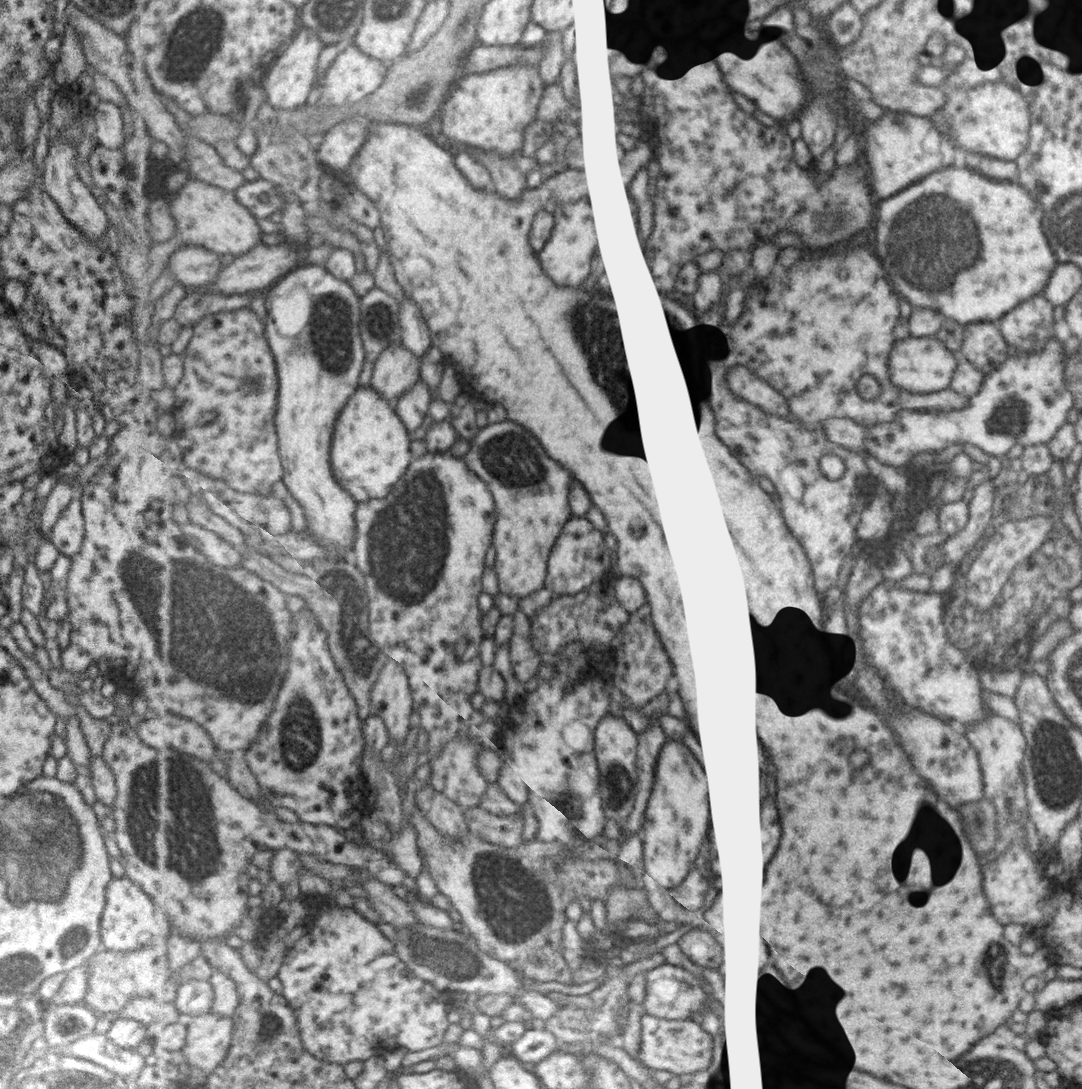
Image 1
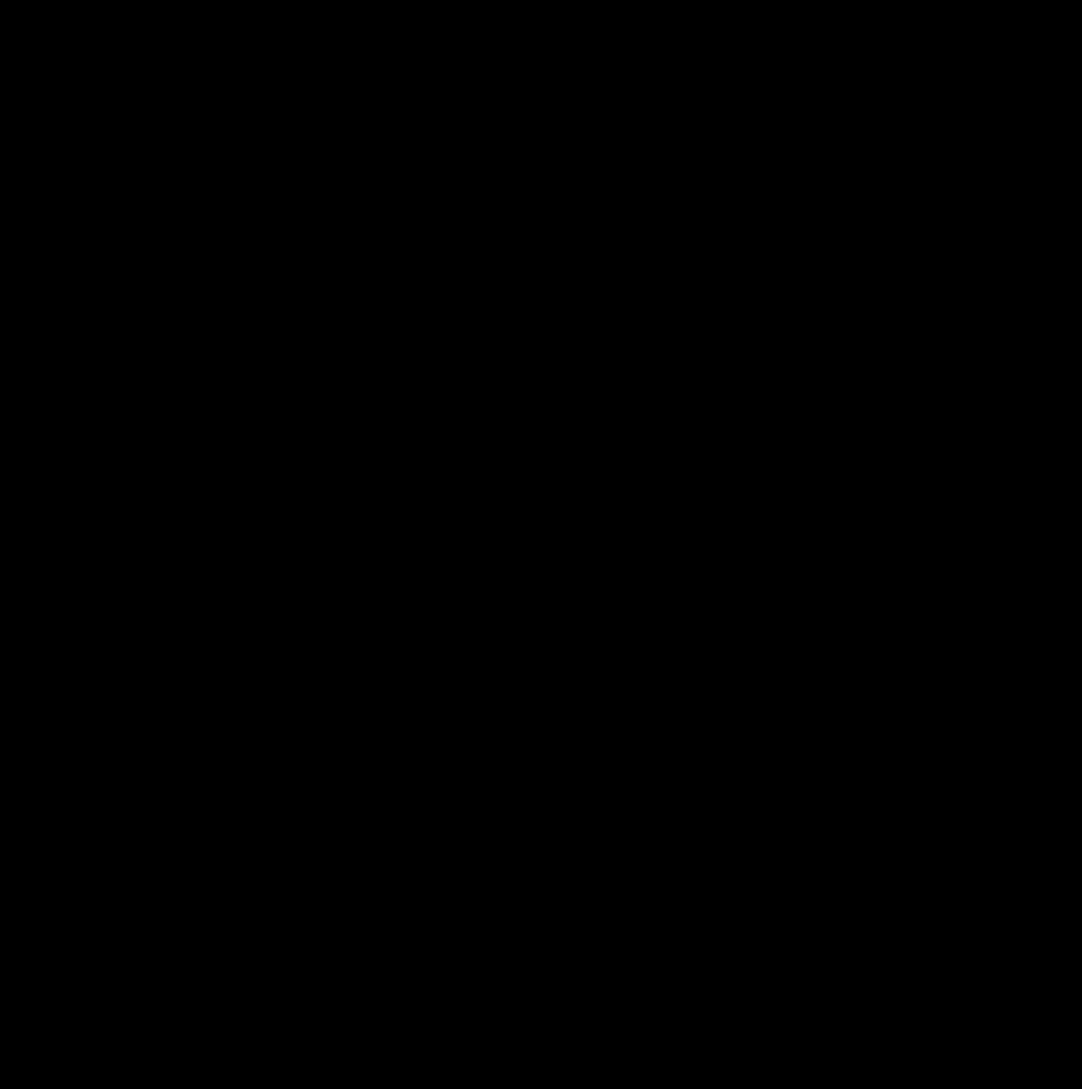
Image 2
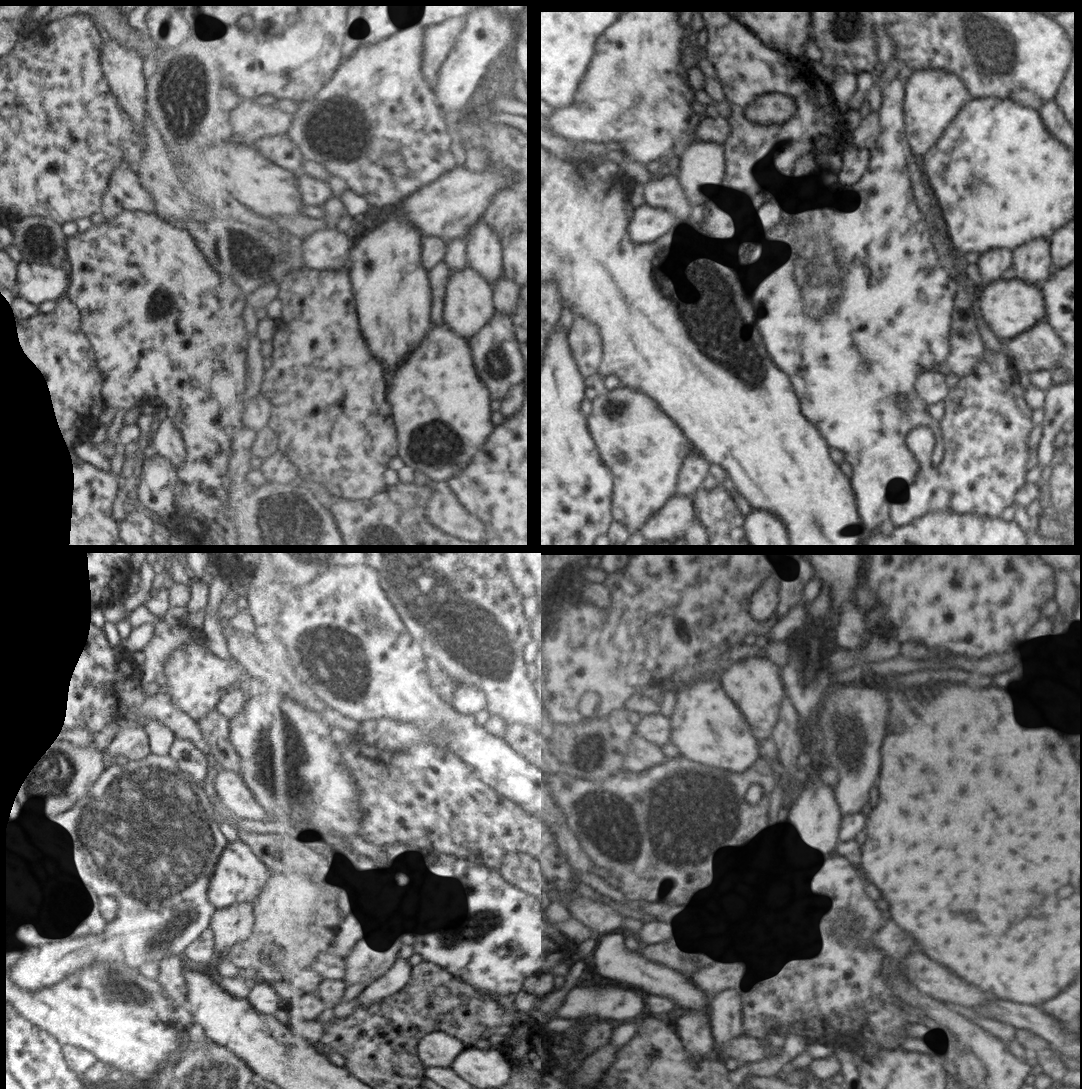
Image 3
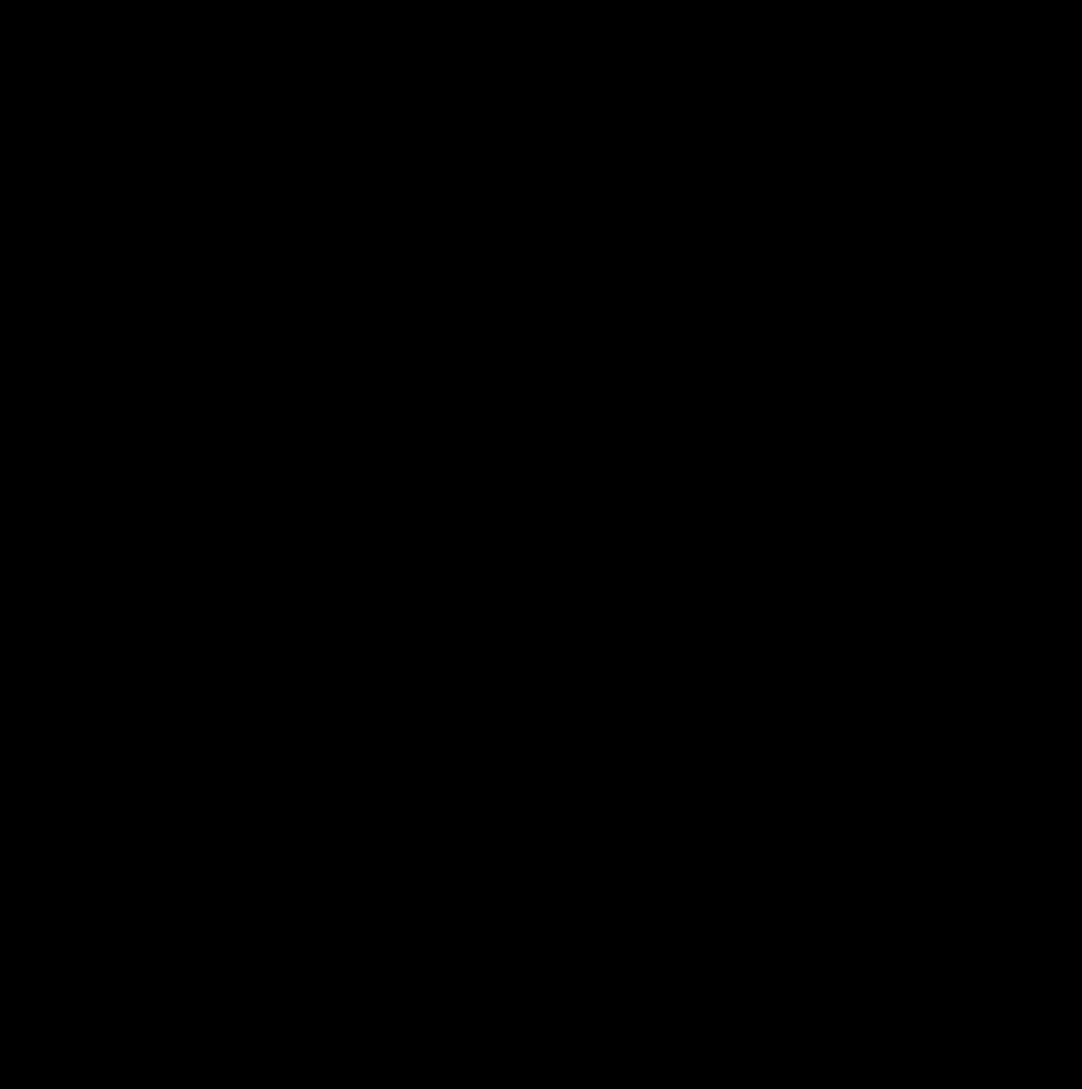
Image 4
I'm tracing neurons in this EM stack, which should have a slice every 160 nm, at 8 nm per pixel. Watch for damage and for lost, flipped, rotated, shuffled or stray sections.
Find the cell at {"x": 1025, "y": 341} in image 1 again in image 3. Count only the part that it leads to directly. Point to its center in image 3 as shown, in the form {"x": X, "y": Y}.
{"x": 1069, "y": 243}

